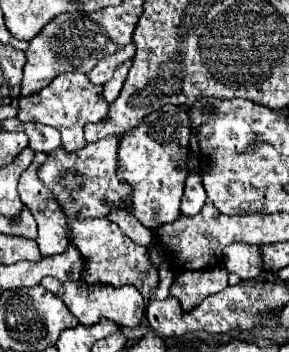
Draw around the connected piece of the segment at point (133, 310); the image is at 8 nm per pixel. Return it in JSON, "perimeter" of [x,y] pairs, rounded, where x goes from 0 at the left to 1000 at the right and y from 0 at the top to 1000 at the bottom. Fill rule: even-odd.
{"perimeter":[[[156,787],[142,793],[142,810],[176,827],[183,838],[197,838],[232,878],[273,906],[273,918],[287,923],[322,923],[336,918],[349,901],[412,918],[426,929],[467,929],[502,884],[502,855],[488,844],[488,832],[474,832],[474,821],[460,815],[419,815],[419,821],[377,821],[377,810],[363,810],[363,821],[349,821],[349,810],[280,810],[280,798],[266,804],[218,804],[197,798],[190,787]]]}

